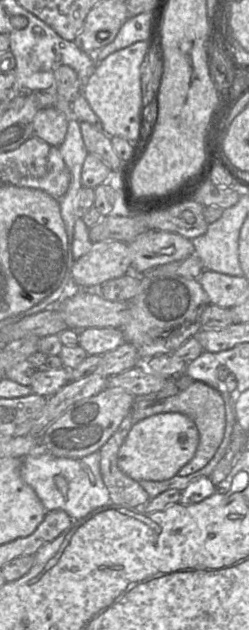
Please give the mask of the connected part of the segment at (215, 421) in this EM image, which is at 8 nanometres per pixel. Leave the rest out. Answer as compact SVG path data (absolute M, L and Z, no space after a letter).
M193 381L186 389L179 392L178 394L159 400L136 399L129 414L131 414L131 420L133 424L136 424L137 422L154 414L167 412L178 412L190 417L198 429L199 442L193 458L178 472L181 474L186 472L186 479L185 476L176 478L173 476L170 479L162 481L137 481L147 492L150 498L154 498L168 489L177 489L179 491L183 491L192 482L192 479L194 481L194 476L192 476L192 473L205 467L214 456L217 448L223 440L225 432L225 402L222 394L219 390L213 389L204 382Z

